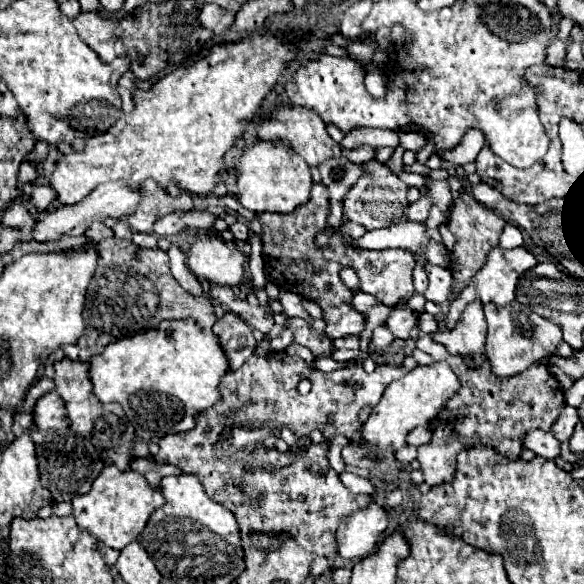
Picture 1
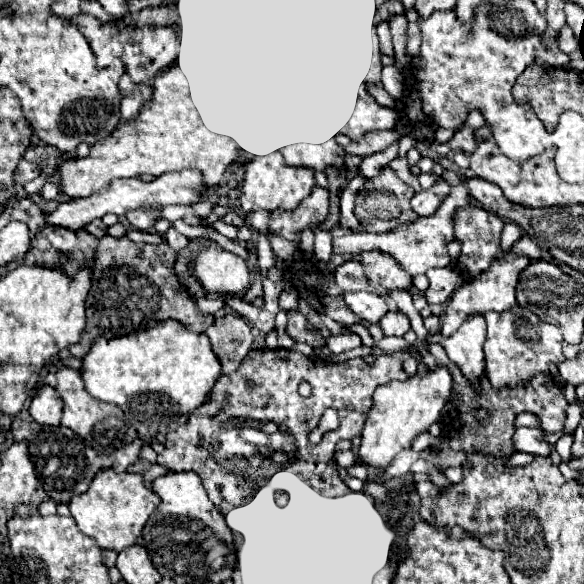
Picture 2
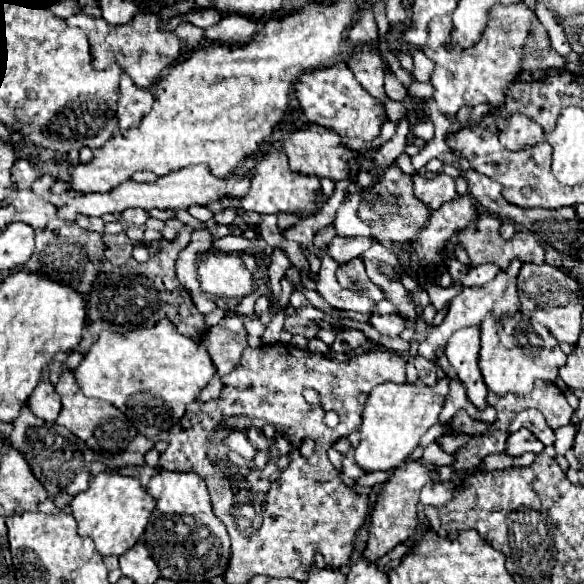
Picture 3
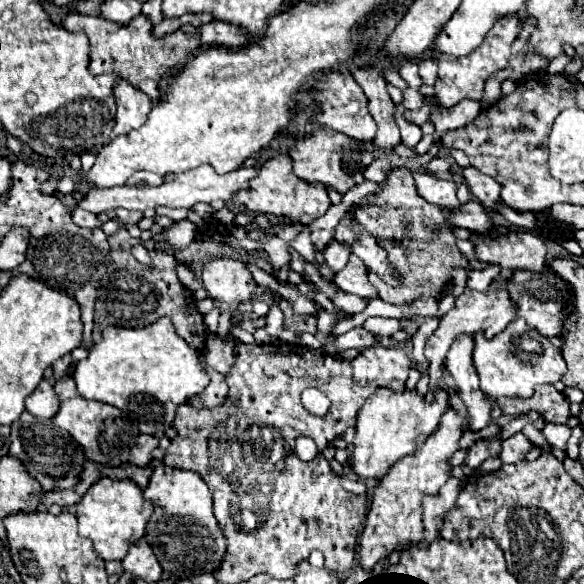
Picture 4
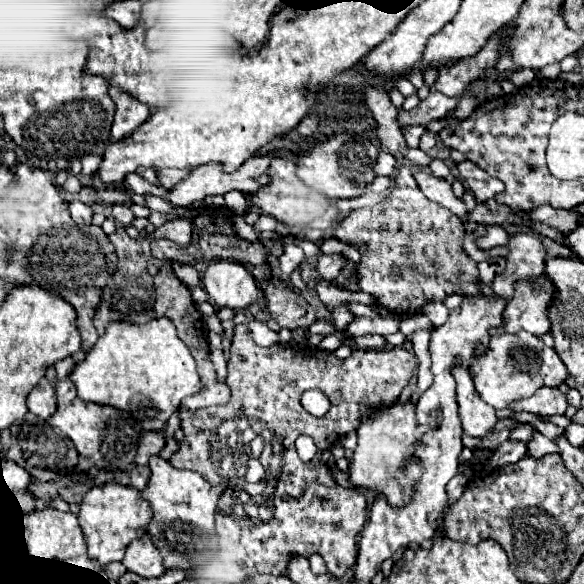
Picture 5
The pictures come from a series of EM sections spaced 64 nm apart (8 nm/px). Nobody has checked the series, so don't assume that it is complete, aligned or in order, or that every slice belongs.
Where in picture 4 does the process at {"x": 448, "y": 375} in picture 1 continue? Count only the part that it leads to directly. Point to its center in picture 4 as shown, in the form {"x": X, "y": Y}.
{"x": 392, "y": 425}

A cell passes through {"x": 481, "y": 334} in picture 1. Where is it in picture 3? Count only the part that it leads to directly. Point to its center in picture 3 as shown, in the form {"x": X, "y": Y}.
{"x": 463, "y": 350}

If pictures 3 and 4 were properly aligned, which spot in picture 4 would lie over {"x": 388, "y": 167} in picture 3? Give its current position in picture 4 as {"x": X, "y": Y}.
{"x": 388, "y": 167}

